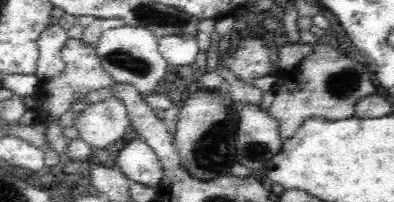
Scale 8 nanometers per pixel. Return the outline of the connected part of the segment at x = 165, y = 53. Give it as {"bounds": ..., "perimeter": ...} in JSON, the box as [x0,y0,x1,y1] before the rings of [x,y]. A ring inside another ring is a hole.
{"bounds":[158,36,198,68],"perimeter":[[[167,36],[158,37],[158,51],[160,57],[168,68],[170,66],[188,66],[194,64],[198,56],[198,43],[196,39]]]}

